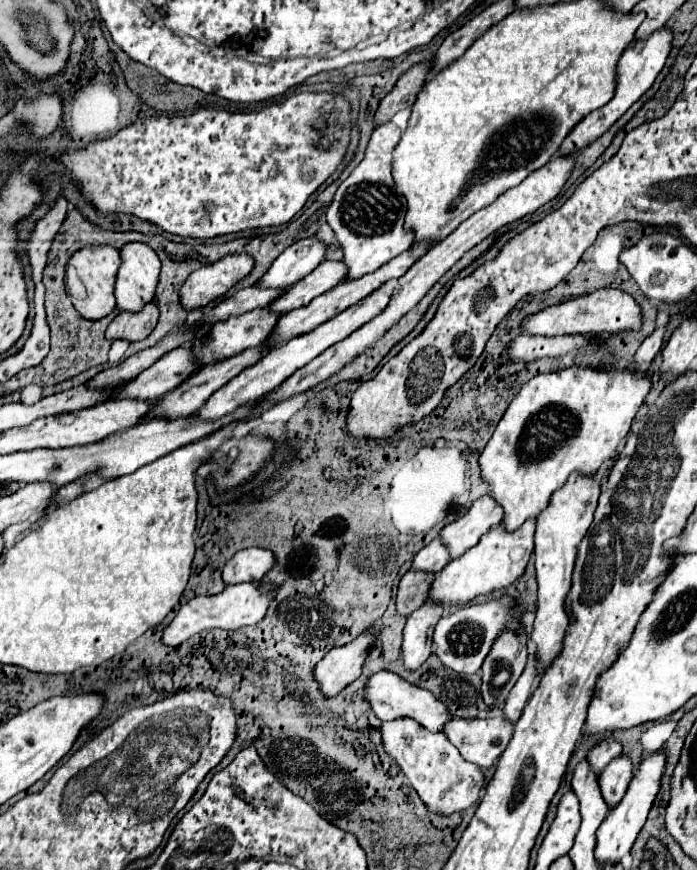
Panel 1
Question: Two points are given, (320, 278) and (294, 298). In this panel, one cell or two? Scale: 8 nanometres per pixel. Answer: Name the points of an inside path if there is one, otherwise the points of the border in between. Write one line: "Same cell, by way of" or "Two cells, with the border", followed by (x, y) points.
Same cell, by way of (306, 291)

